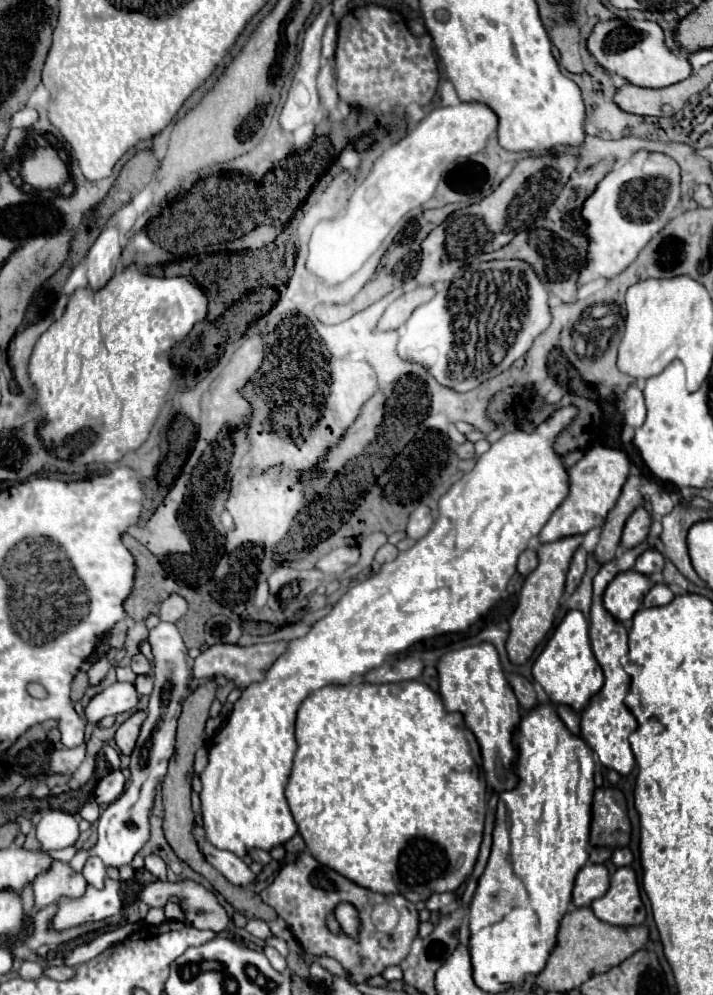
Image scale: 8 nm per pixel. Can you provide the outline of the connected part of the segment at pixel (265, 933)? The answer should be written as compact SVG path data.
M250 919L248 925L246 925L246 929L250 931L250 935L254 935L254 937L258 937L258 939L264 939L264 941L272 937L272 931L270 931L268 923L262 921L262 919Z

